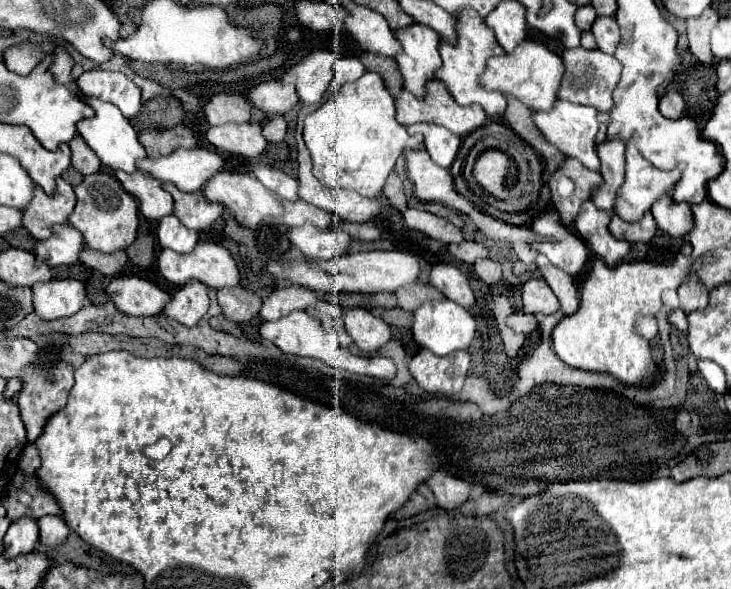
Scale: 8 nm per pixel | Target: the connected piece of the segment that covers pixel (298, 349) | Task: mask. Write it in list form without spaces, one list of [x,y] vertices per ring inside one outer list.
[[[293,311],[285,317],[281,317],[279,321],[265,321],[265,323],[261,323],[259,333],[261,333],[263,339],[271,341],[275,347],[279,347],[287,355],[321,359],[321,361],[325,361],[333,367],[339,367],[339,369],[345,369],[345,371],[351,371],[351,373],[359,373],[359,375],[387,379],[387,381],[391,381],[397,375],[397,367],[395,367],[393,359],[389,359],[389,357],[379,357],[379,355],[359,357],[359,355],[351,355],[347,349],[341,349],[337,343],[329,343],[329,339],[325,337],[325,329],[323,329],[321,321],[309,317],[305,311]]]

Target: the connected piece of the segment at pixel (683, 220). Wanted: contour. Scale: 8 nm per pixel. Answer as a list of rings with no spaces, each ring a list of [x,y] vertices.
[[[665,195],[661,197],[661,201],[657,201],[651,209],[655,221],[657,221],[657,227],[675,237],[675,239],[681,239],[685,235],[691,233],[693,229],[693,213],[691,213],[691,207],[687,203],[675,203],[671,199],[671,195]]]

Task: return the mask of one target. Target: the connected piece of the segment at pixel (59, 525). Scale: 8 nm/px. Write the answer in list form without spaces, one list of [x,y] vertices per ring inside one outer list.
[[[41,517],[37,521],[39,525],[39,541],[47,547],[47,549],[57,549],[61,547],[67,537],[69,537],[69,527],[65,525],[65,521],[61,517]]]

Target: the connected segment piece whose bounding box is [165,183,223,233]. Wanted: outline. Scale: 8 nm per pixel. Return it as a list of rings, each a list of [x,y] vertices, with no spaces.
[[[165,183],[165,191],[169,191],[175,199],[175,215],[181,219],[181,223],[197,233],[211,229],[211,225],[223,215],[223,207],[205,201],[203,191],[183,193],[173,183]]]

